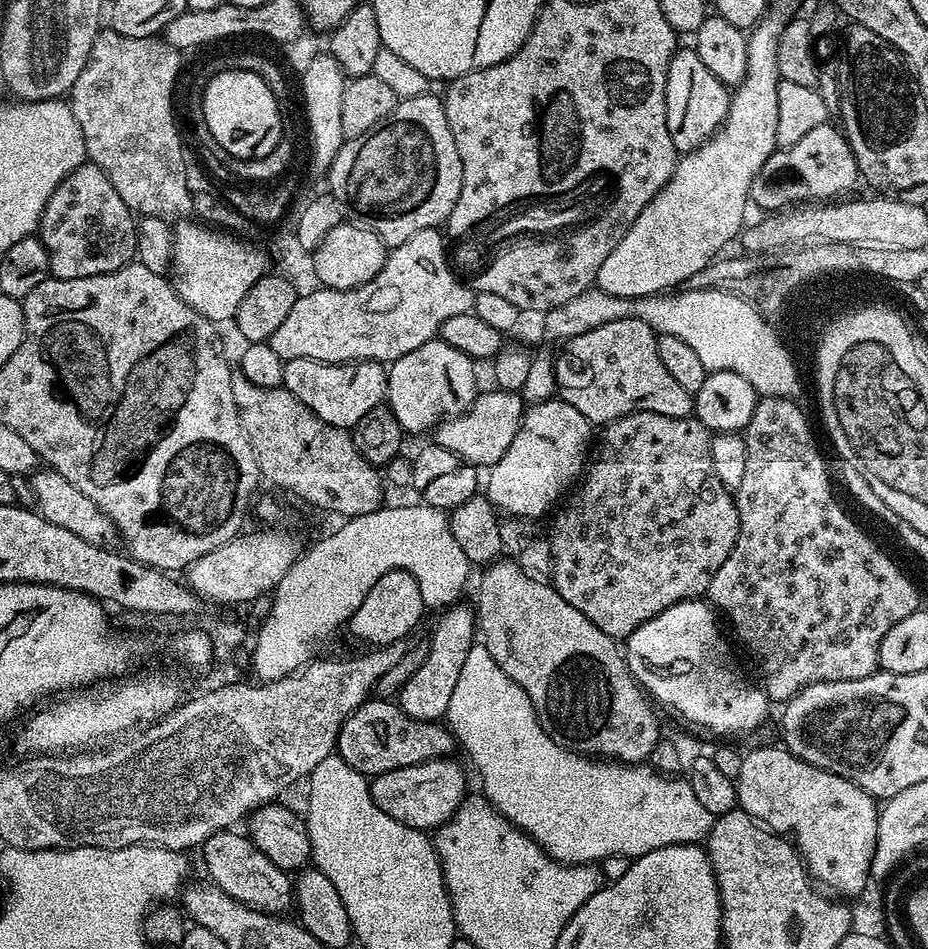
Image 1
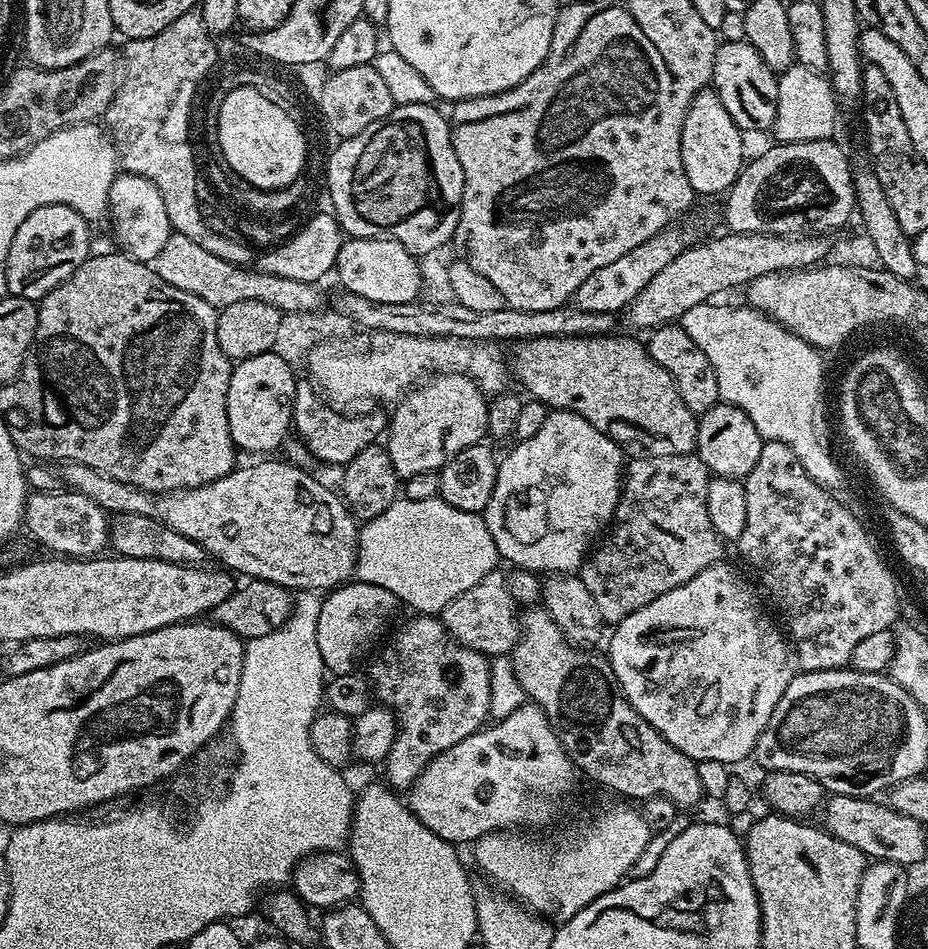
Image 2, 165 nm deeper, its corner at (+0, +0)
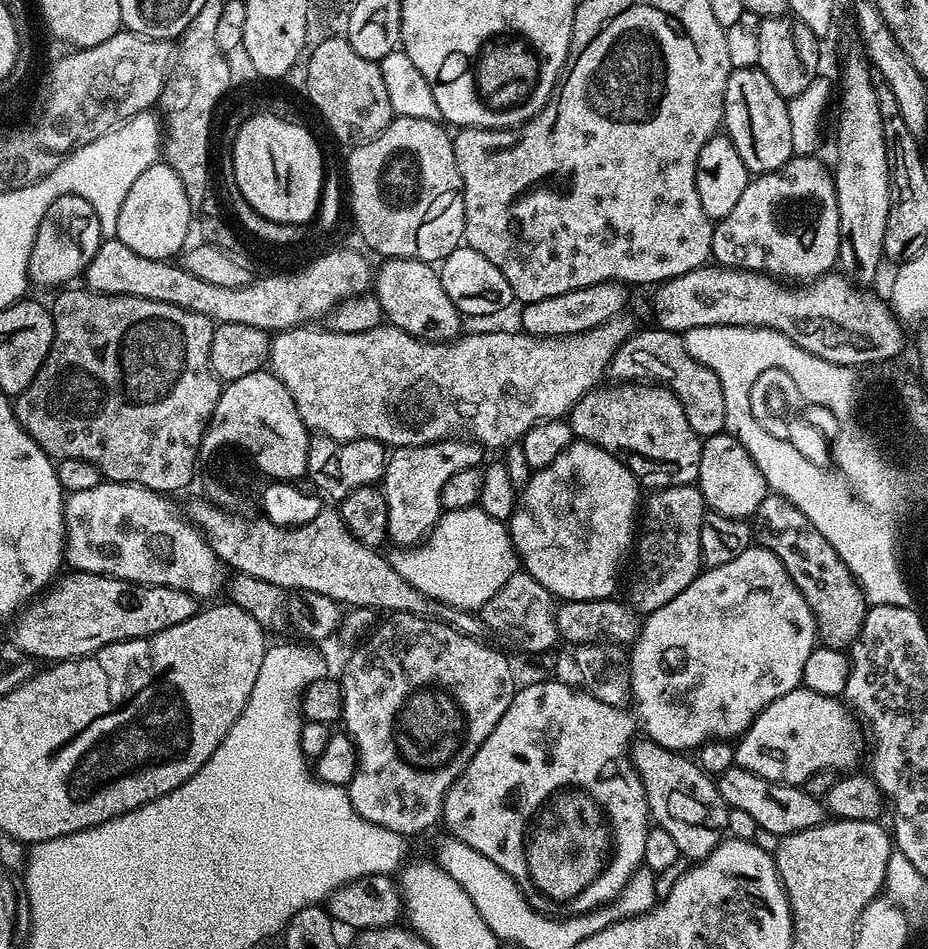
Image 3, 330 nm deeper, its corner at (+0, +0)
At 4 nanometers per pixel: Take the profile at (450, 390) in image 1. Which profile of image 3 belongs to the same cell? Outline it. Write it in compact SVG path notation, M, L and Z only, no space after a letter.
M453 438L450 440L439 440L433 444L423 444L413 448L393 448L387 453L384 462L384 479L382 491L386 500L386 510L389 511L388 537L389 541L396 546L415 546L422 540L428 539L429 532L435 528L442 515L440 499L442 498L442 486L446 486L453 474L458 470L475 468L481 462L481 445L468 438Z

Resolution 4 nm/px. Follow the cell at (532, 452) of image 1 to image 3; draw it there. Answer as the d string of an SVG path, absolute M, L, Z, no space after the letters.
M573 439L566 450L562 450L562 454L550 466L545 468L537 468L533 471L526 483L524 489L518 492L516 508L512 512L512 517L506 521L508 537L512 539L513 549L518 557L519 563L522 565L523 571L529 572L530 575L542 582L542 586L546 586L546 590L557 601L567 600L592 600L606 599L615 597L616 579L620 576L620 567L624 564L624 555L629 555L630 549L634 544L634 537L638 532L638 509L642 504L642 485L637 480L635 474L629 470L614 454L610 454L606 450L602 450L598 446L594 446L585 440Z

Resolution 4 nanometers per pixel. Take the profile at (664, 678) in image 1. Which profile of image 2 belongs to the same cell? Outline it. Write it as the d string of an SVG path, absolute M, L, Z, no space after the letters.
M727 562L712 564L706 570L702 570L702 574L690 578L690 582L662 594L662 598L654 598L654 602L650 602L650 606L642 606L642 610L634 610L634 614L630 614L630 618L626 618L621 624L617 624L611 629L610 639L607 641L609 644L606 655L612 663L614 674L622 686L624 697L628 699L630 706L634 706L634 710L638 710L638 714L642 714L642 718L646 718L646 722L650 722L650 726L654 726L654 730L658 730L658 734L662 734L662 738L666 738L666 742L670 742L670 746L682 750L682 754L686 754L695 761L709 760L735 766L739 760L744 760L747 756L749 759L756 751L756 743L762 730L766 730L766 722L770 722L770 714L774 714L774 706L778 706L778 698L782 698L782 694L786 694L786 686L790 686L792 679L798 675L796 651L792 648L787 635L782 631L781 625L775 619L772 621L768 617L769 609L767 607L764 609L760 605L761 597L754 587L753 581L749 580L742 573L735 572Z

